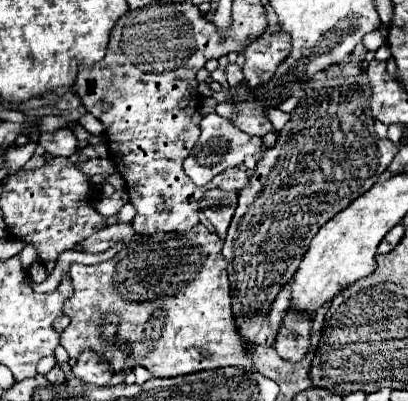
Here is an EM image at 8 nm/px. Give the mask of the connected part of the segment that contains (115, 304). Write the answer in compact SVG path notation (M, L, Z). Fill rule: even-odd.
M198 224L188 232L160 232L154 236L140 236L126 244L114 258L96 266L72 264L70 278L74 292L64 304L64 314L70 316L72 322L60 336L60 344L66 348L68 356L78 358L84 348L90 348L104 356L116 372L120 372L124 364L130 368L144 366L148 372L152 372L152 376L162 378L222 366L252 366L252 352L246 350L230 310L232 304L222 244L222 238L214 236L206 226ZM106 312L114 312L122 318L118 338L124 338L130 344L128 350L114 346L114 342L106 344L100 338L102 314Z

